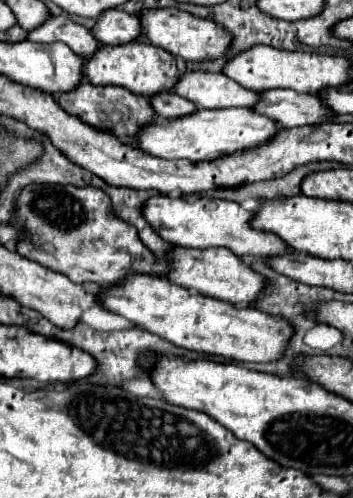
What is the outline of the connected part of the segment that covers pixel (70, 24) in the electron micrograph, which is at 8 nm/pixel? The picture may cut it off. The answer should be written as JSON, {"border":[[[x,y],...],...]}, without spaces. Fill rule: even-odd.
{"border":[[[50,17],[42,27],[30,31],[28,39],[36,43],[66,43],[84,59],[90,59],[102,45],[86,27],[74,23],[70,17]]]}

